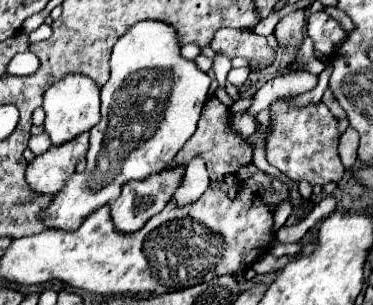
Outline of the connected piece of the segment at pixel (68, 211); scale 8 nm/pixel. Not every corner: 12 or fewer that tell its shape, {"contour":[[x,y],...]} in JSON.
{"contour":[[145,20],[113,46],[85,172],[41,212],[73,232],[197,130],[211,78]]}

